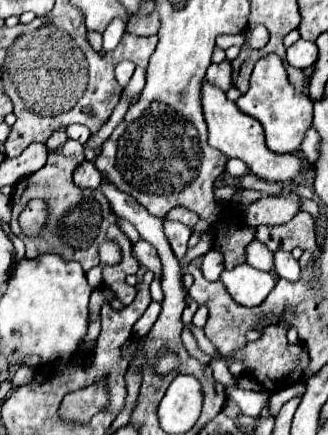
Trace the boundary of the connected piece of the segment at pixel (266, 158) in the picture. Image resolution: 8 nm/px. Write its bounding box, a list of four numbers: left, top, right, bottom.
[201,82,303,182]

